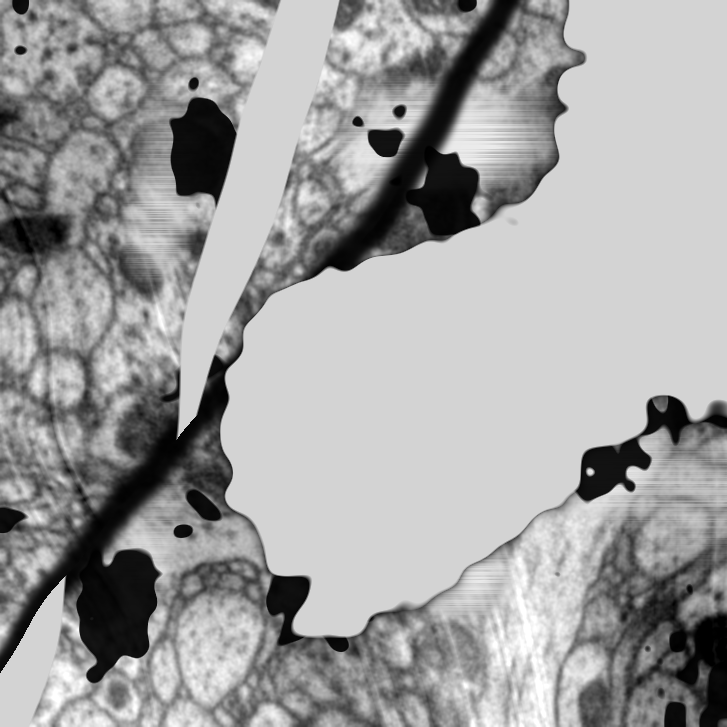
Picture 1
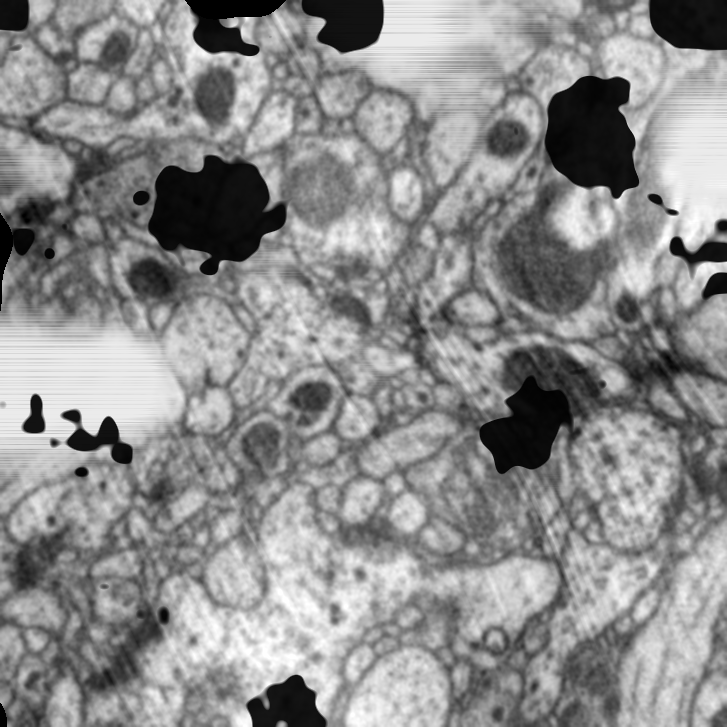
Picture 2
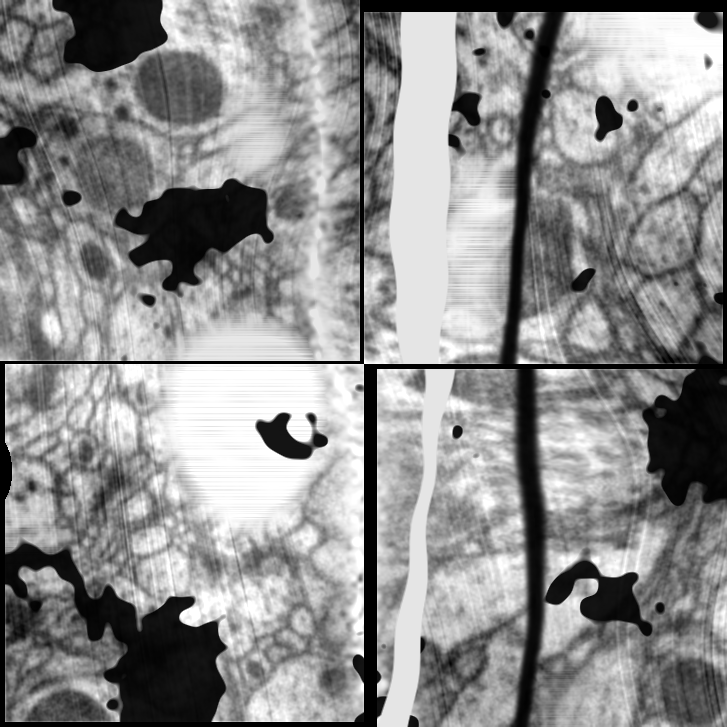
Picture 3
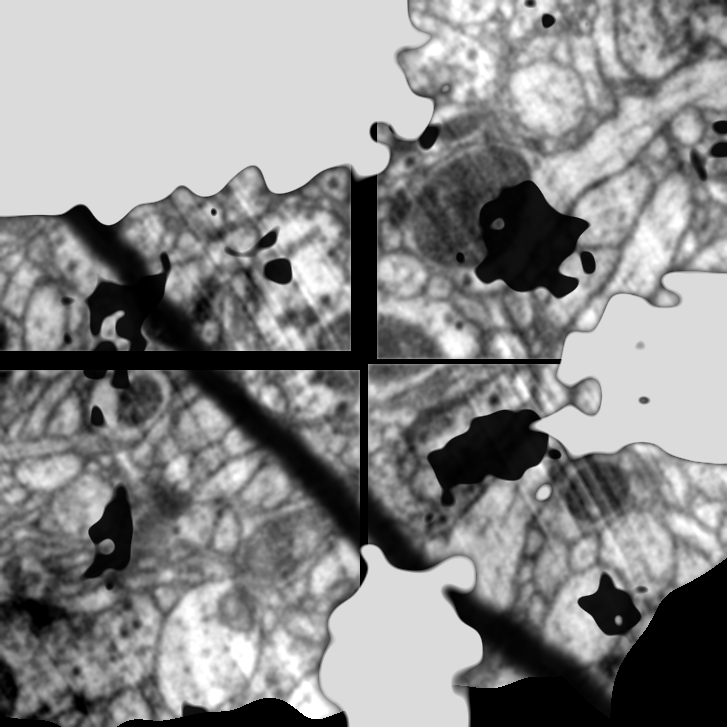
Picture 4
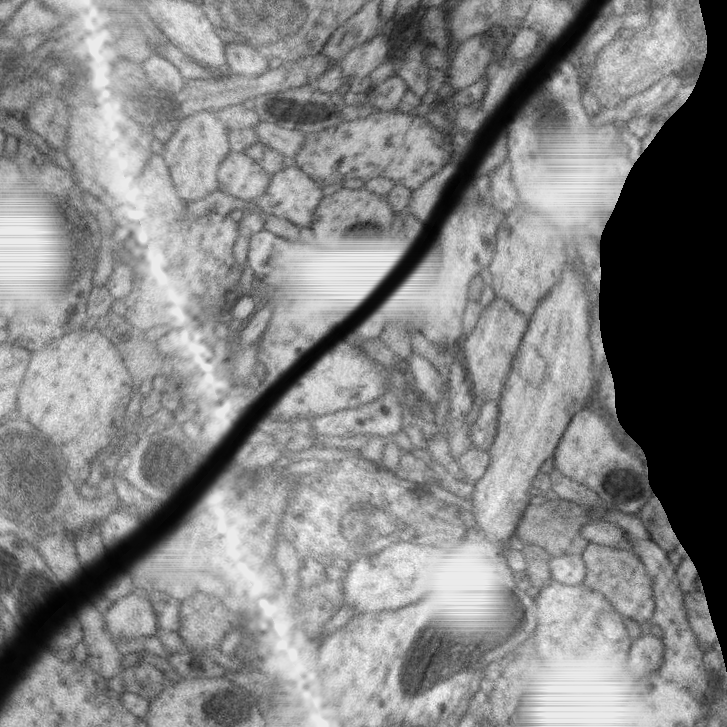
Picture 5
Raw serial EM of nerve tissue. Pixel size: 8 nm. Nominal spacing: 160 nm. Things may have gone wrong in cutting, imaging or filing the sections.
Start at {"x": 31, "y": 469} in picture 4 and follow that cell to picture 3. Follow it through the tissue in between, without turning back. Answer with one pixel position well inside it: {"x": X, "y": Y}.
{"x": 153, "y": 537}

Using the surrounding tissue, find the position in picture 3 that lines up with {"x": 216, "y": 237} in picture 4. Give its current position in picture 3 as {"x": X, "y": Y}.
{"x": 263, "y": 282}

